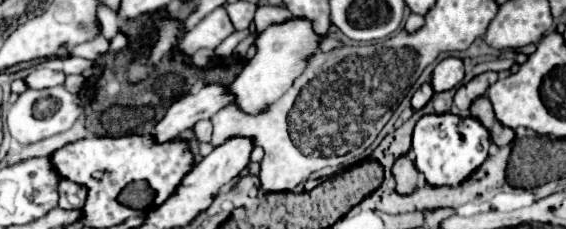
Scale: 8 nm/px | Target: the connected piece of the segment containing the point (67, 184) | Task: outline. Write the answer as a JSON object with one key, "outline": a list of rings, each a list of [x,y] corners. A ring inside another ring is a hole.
{"outline":[[[61,180],[59,182],[59,208],[71,210],[71,208],[83,208],[85,204],[87,190],[71,180]]]}

